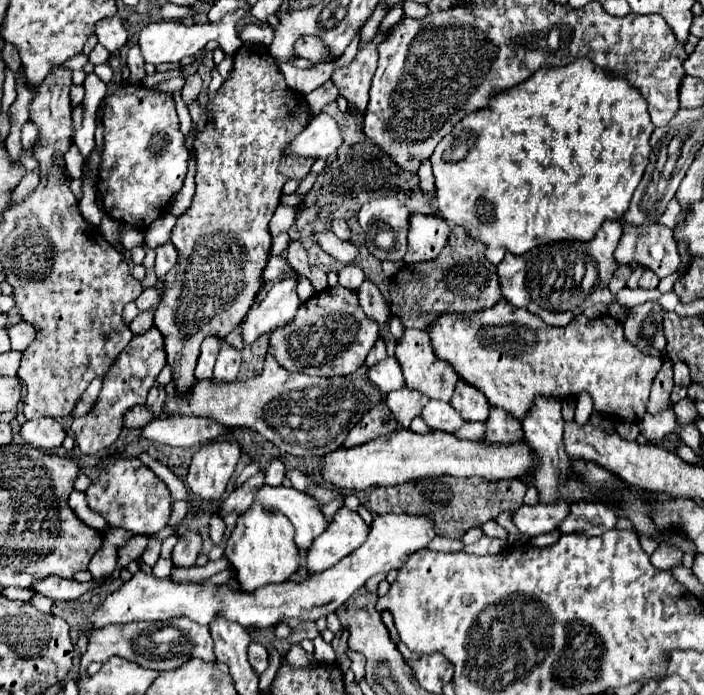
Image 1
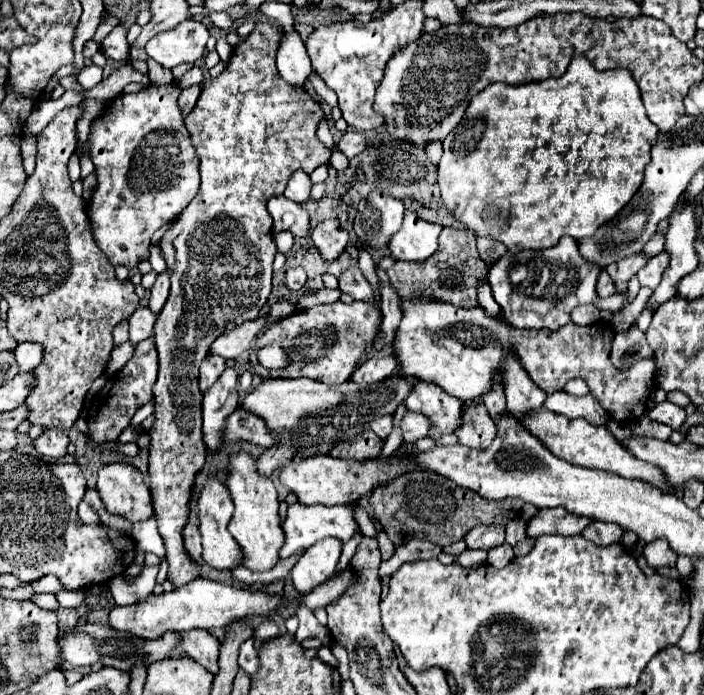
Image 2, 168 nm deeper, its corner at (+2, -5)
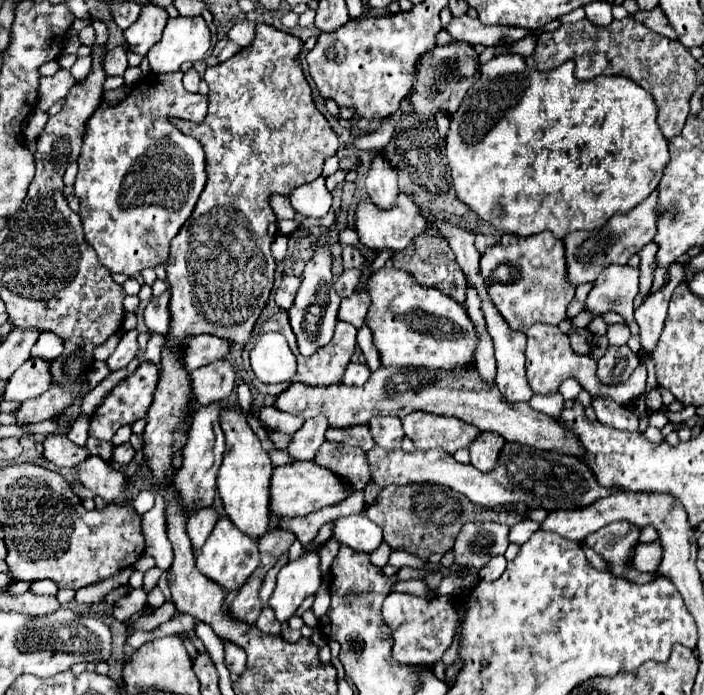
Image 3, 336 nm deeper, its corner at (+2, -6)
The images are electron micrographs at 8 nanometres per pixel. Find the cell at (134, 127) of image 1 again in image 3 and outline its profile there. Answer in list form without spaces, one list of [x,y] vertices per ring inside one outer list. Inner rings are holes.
[[[182,72],[148,74],[138,82],[130,96],[116,106],[98,108],[86,122],[82,154],[78,158],[78,176],[74,180],[74,196],[80,200],[80,220],[86,232],[86,242],[98,252],[100,264],[110,272],[122,272],[128,278],[144,268],[154,268],[168,262],[170,242],[190,218],[200,192],[206,184],[204,150],[198,140],[184,136],[166,116],[176,116],[190,122],[206,118],[208,96],[190,94],[182,86]]]

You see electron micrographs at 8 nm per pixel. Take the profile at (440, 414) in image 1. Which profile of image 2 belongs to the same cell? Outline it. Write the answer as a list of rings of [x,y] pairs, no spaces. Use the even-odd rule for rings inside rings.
[[[408,411],[402,419],[402,431],[404,431],[404,441],[406,443],[416,443],[422,437],[428,437],[428,433],[434,429],[432,421],[422,415],[422,413],[412,413]]]

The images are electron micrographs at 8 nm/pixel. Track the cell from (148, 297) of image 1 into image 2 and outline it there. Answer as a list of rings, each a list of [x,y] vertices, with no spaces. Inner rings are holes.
[[[138,307],[128,323],[130,323],[130,341],[136,345],[148,337],[152,337],[152,327],[156,321],[156,313],[150,307]]]

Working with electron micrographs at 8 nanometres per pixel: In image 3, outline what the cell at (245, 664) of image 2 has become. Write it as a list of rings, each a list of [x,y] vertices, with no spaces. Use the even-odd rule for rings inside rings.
[[[226,642],[224,644],[224,652],[226,652],[226,656],[224,656],[226,668],[230,672],[234,672],[234,674],[242,674],[246,670],[246,654],[242,652],[242,648],[238,648],[236,644]]]

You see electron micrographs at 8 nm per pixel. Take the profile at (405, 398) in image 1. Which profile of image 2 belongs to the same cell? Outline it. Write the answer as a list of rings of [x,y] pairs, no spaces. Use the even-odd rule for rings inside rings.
[[[382,415],[382,417],[374,419],[374,421],[370,421],[370,427],[366,427],[366,429],[374,431],[378,437],[386,439],[388,433],[392,431],[392,417],[394,417],[394,415]]]

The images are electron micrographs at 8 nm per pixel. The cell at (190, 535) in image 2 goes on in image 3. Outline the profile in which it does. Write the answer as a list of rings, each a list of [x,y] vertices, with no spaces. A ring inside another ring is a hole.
[[[204,508],[204,510],[190,516],[190,520],[188,520],[188,536],[192,540],[194,550],[202,548],[202,544],[206,542],[210,532],[214,530],[218,518],[220,516],[218,516],[218,512],[214,508]]]

